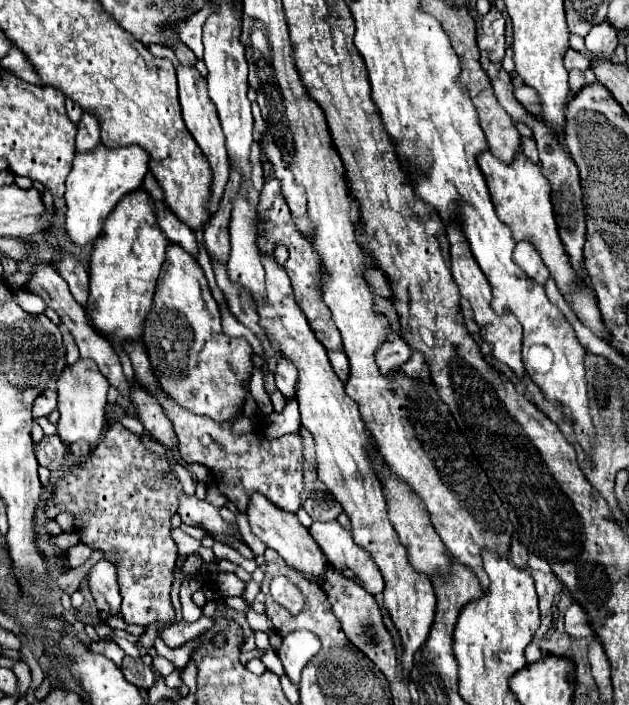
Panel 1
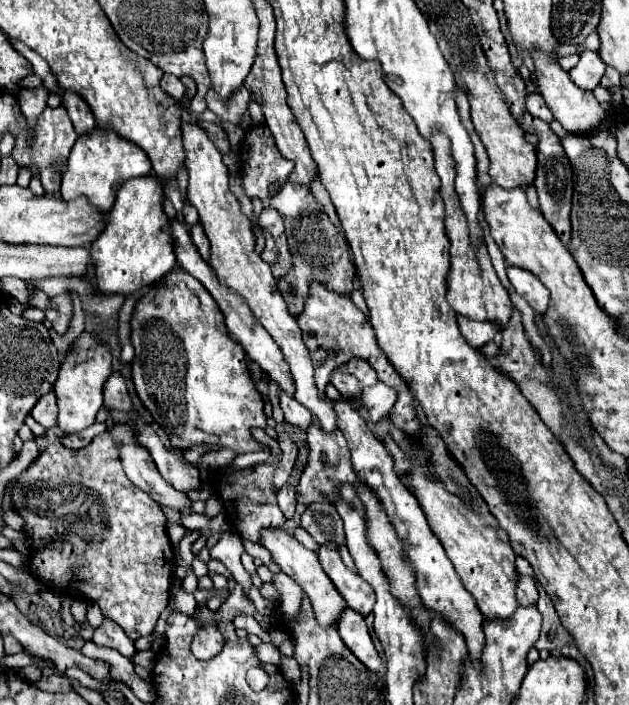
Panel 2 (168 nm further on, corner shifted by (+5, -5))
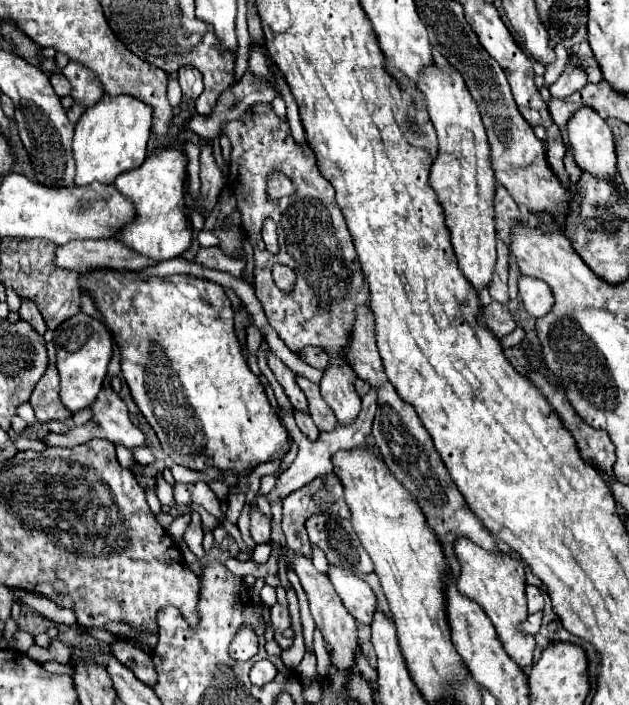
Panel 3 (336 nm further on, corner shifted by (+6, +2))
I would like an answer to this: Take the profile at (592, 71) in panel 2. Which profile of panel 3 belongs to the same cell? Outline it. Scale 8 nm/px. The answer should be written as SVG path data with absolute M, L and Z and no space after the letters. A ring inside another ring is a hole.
M572 64L572 66L566 66L564 74L558 78L558 82L554 82L548 90L554 98L566 98L570 96L574 90L580 90L582 86L586 86L586 74L580 66Z

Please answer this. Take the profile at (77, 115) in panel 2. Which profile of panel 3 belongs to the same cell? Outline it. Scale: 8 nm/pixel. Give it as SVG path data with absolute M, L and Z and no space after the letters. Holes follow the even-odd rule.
M70 60L68 66L62 70L62 74L72 84L74 102L84 104L84 106L94 106L94 102L98 102L98 98L104 96L98 76L90 68L86 68L84 64Z

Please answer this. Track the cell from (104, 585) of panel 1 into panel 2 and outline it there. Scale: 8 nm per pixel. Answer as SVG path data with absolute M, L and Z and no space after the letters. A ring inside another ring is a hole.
M103 619L103 623L95 629L93 633L93 641L97 645L105 645L111 649L117 649L121 655L131 657L135 653L133 641L123 633L123 629L113 621L113 619Z

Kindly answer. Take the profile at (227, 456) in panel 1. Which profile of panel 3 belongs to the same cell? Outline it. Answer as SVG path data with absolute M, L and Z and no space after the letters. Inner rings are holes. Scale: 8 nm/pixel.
M250 508L250 534L256 544L270 544L270 520L258 508Z

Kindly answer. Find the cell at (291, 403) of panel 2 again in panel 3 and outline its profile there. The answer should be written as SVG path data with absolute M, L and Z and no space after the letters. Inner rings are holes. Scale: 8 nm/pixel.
M294 412L294 418L296 418L296 424L300 428L300 432L310 440L310 442L316 442L318 438L318 428L314 426L314 422L308 418L308 414L302 414L302 412Z

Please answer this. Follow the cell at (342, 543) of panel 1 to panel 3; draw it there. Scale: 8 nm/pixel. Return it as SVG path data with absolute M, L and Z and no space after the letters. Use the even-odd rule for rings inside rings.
M330 566L330 582L356 622L370 624L376 610L376 596L372 588L348 570L338 570L338 566Z

